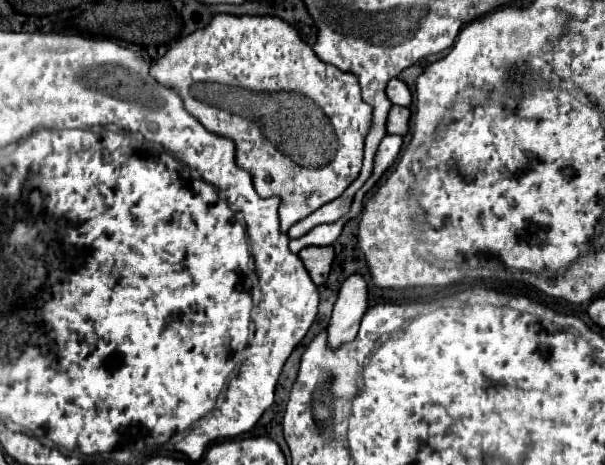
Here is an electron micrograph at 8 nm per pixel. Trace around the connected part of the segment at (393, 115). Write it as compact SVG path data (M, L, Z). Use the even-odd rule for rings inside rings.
M391 107L387 117L387 133L389 135L405 135L409 131L409 109L407 107Z

